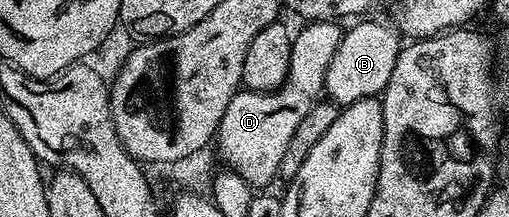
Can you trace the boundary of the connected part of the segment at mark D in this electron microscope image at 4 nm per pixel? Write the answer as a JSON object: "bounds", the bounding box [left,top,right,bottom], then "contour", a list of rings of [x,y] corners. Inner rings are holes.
{"bounds":[217,19,344,189],"contour":[[[330,19],[306,24],[304,31],[295,31],[291,41],[291,64],[282,87],[276,91],[240,89],[229,101],[219,122],[217,144],[226,166],[235,171],[252,188],[263,189],[279,175],[281,157],[293,138],[293,129],[301,125],[305,113],[324,98],[325,69],[337,53],[344,28]]]}

